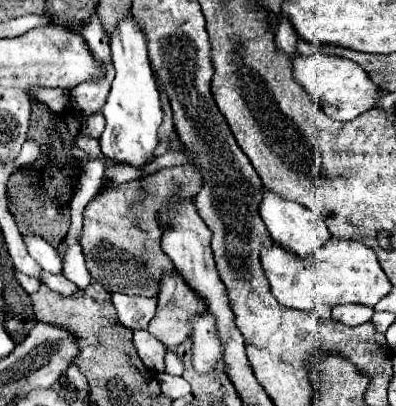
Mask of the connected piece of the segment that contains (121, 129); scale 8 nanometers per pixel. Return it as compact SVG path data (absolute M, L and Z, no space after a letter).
M133 16L125 18L113 32L111 56L113 56L113 66L115 66L115 80L107 96L107 104L103 108L107 126L99 138L101 152L117 160L119 164L143 166L145 162L153 160L151 152L159 144L157 130L161 126L163 112L159 104L159 92L157 92L153 68L147 54L147 40Z

